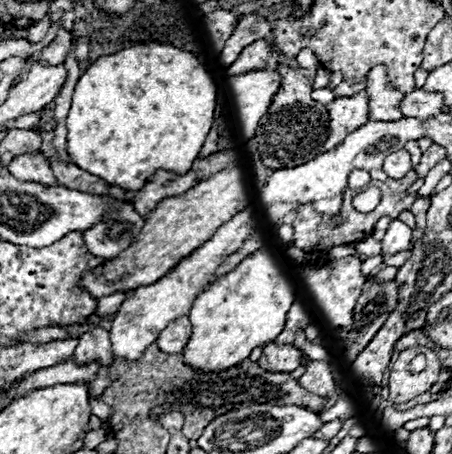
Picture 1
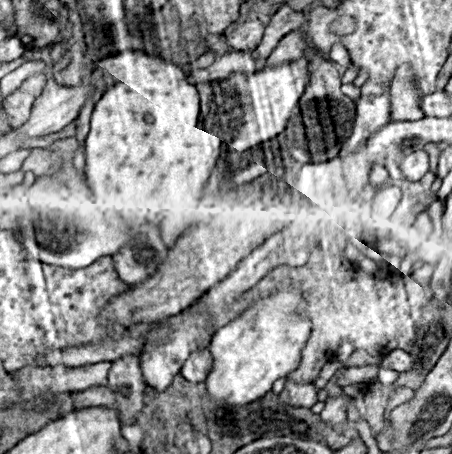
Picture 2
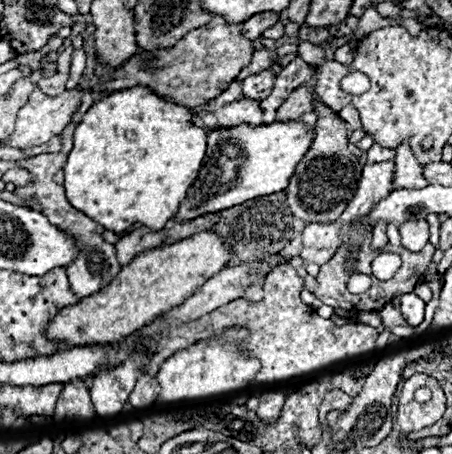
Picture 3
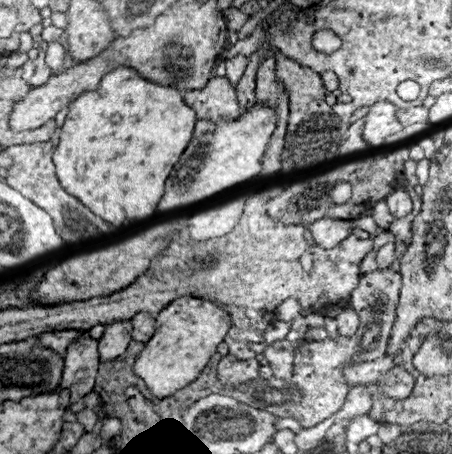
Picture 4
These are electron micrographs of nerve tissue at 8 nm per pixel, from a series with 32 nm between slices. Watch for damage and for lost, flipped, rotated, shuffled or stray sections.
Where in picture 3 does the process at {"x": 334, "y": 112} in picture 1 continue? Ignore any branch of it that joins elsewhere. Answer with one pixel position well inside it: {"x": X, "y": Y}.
{"x": 377, "y": 180}

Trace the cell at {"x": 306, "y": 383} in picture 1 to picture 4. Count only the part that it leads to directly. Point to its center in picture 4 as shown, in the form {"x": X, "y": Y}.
{"x": 281, "y": 361}

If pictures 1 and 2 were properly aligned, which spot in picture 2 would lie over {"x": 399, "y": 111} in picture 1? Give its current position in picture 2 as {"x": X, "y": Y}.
{"x": 421, "y": 110}

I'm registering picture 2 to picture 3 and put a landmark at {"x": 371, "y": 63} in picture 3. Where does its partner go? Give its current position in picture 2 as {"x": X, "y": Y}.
{"x": 356, "y": 4}

